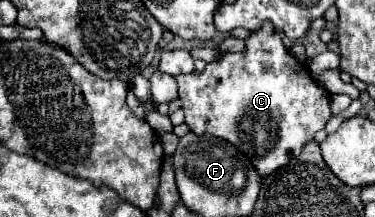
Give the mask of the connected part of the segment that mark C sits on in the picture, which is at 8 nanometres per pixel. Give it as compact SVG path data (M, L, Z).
M263 24L263 28L251 32L245 44L247 54L227 52L221 54L217 60L209 62L203 74L191 72L177 76L179 100L185 112L185 124L195 134L213 134L231 142L251 160L259 176L269 176L277 168L285 166L291 158L299 156L303 144L325 128L331 118L329 94L311 78L309 70L291 56L273 24Z

